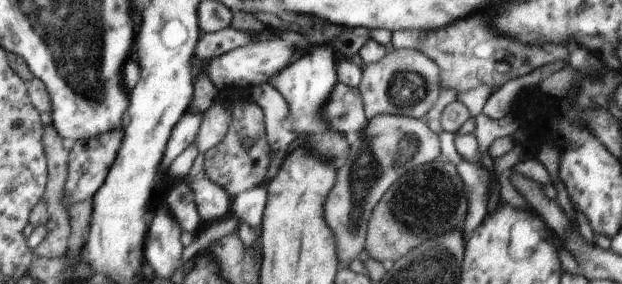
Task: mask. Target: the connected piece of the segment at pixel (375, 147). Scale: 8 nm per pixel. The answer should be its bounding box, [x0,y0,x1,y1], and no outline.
[325,114,440,266]

